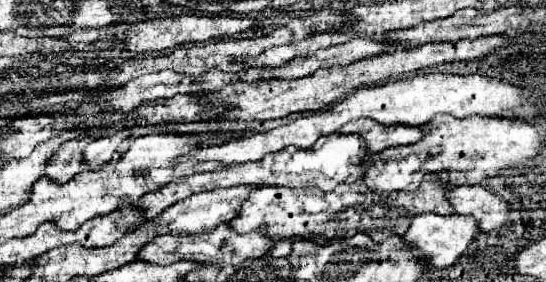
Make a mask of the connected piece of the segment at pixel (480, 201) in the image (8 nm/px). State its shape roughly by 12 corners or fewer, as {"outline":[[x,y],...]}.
{"outline":[[483,186],[449,192],[455,214],[483,232],[507,224],[507,200]]}

